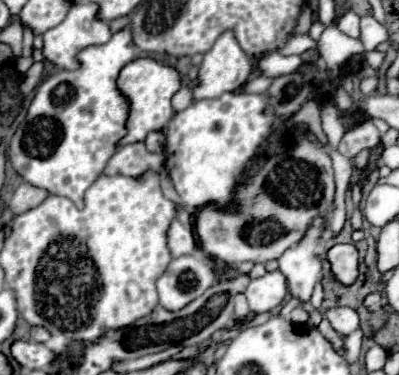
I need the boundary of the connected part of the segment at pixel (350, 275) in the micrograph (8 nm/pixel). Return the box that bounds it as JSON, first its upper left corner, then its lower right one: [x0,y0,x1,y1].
[324,243,358,287]

